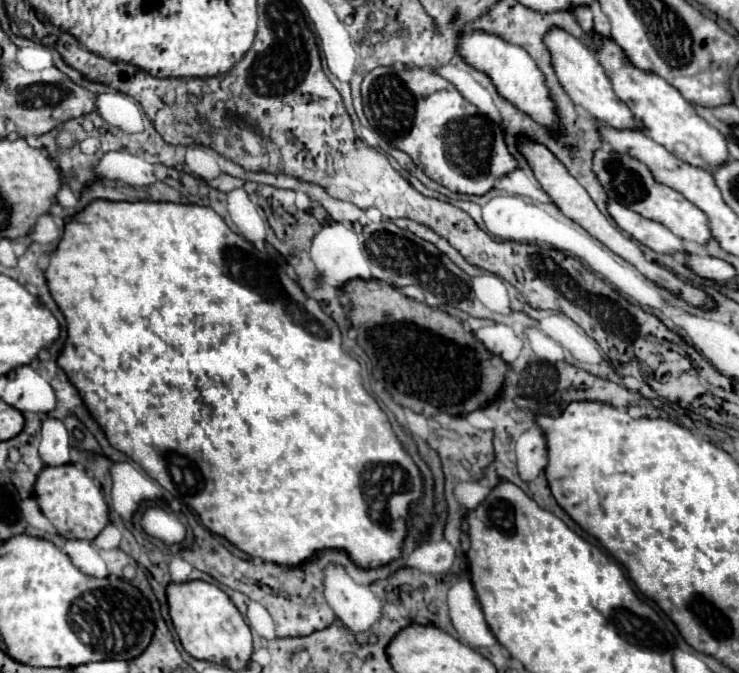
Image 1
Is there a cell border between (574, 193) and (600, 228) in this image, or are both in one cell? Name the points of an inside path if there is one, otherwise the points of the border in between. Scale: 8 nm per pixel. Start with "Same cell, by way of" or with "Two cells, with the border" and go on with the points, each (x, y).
Same cell, by way of (592, 210)

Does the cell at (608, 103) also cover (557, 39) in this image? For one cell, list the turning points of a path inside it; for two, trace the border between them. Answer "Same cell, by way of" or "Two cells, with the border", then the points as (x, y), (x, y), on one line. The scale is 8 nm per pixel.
Same cell, by way of (596, 96), (585, 68)

